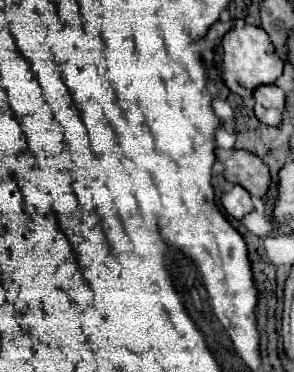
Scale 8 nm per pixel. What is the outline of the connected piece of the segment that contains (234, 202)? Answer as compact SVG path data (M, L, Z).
M233 186L233 190L223 194L221 202L223 202L223 208L227 210L227 214L237 220L241 220L245 214L249 214L253 210L251 194L241 186Z

